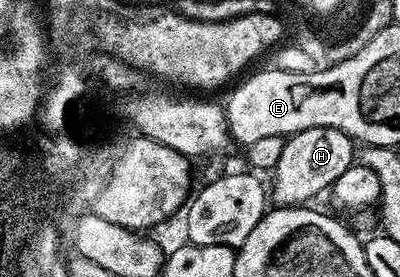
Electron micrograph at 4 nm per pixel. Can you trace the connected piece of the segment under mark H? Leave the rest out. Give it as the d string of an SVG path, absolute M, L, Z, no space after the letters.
M313 127L289 136L272 172L274 183L270 185L271 200L277 206L301 206L307 204L314 195L323 190L324 192L329 190L338 177L355 164L356 151L354 155L354 147L356 148L355 142L349 135L343 131L327 127Z

